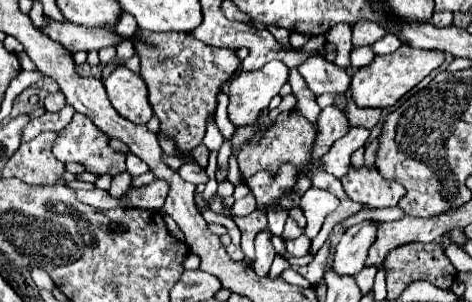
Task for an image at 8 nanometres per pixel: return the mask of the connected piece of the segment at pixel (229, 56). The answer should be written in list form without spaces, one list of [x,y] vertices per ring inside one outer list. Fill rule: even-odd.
[[[138,29],[134,49],[142,61],[140,75],[148,85],[150,103],[160,123],[168,123],[168,117],[176,117],[176,99],[188,99],[188,107],[200,107],[202,113],[214,113],[222,85],[236,75],[242,63],[234,49],[208,47],[194,39],[192,33],[154,33]]]

